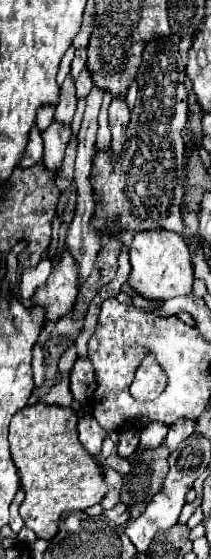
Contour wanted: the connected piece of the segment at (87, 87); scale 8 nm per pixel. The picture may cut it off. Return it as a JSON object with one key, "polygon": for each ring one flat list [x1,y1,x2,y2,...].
{"polygon":[[87,69,81,71,81,75,77,77,75,85,77,85,77,99,85,99,89,95,89,91,93,89,93,81,91,81,91,75,89,75]]}

